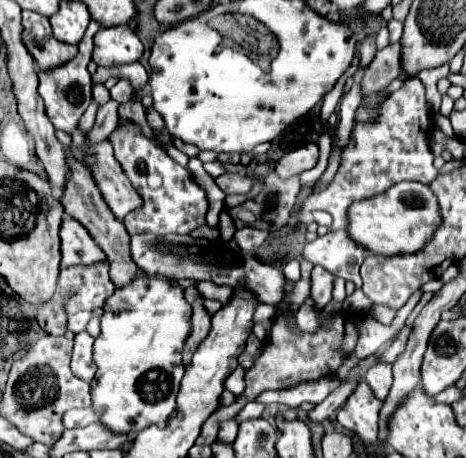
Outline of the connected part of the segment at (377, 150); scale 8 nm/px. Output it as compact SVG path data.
M413 77L381 103L381 113L373 121L353 125L349 143L341 149L341 163L331 185L323 193L305 195L301 213L315 209L329 211L333 215L331 229L337 231L347 227L347 211L355 201L369 199L401 181L431 183L439 171L433 167L433 153L423 125L431 125L431 107L425 99L423 83Z

